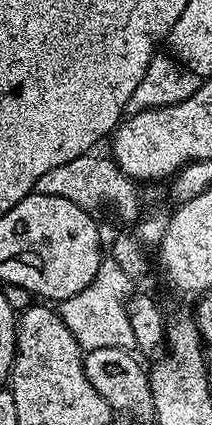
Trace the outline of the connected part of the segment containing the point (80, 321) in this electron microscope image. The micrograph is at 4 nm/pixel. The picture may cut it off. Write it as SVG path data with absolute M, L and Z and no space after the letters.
M111 257L103 258L95 279L75 296L57 304L58 316L68 325L68 333L76 337L83 352L94 349L120 349L133 352L136 348L136 333L132 333L128 300L132 294L132 280Z

